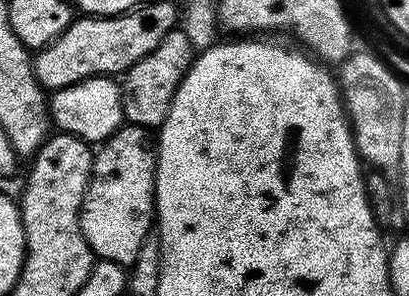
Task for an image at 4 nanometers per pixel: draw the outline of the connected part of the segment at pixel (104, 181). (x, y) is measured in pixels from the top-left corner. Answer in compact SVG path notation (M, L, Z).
M121 125L109 139L105 139L95 148L92 175L88 179L88 188L80 206L82 237L86 237L96 259L114 261L128 269L138 257L138 249L142 249L142 241L146 241L146 237L153 230L155 213L156 148L153 136L147 127Z

